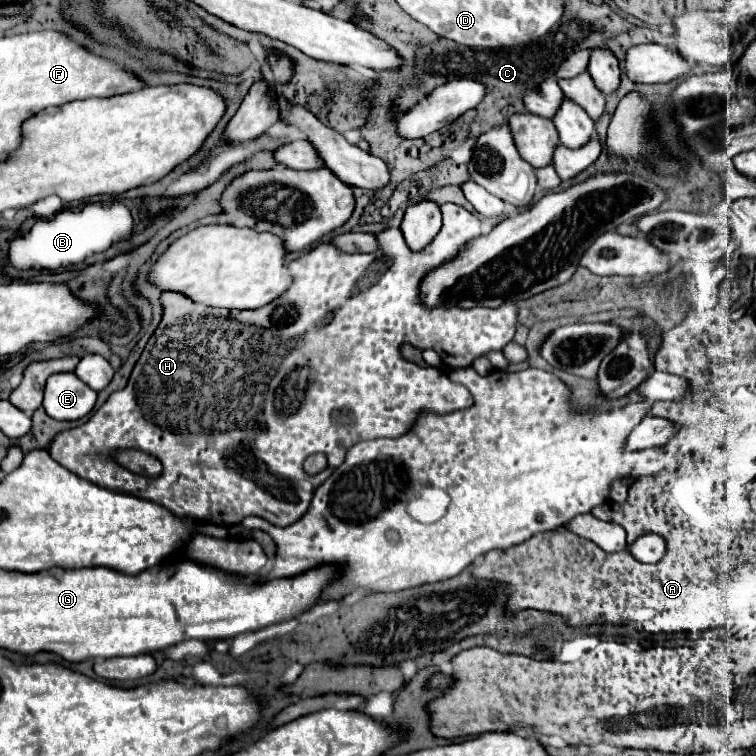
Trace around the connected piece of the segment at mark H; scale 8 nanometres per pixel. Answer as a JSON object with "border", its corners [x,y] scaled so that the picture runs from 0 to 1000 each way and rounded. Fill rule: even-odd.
{"border":[[[586,270],[583,280],[586,280],[586,299],[583,299],[581,310],[573,315],[573,323],[567,323],[567,328],[562,328],[557,333],[546,333],[546,331],[538,328],[536,315],[533,315],[528,302],[512,302],[512,304],[501,307],[499,310],[499,325],[501,328],[499,328],[499,333],[491,333],[491,336],[456,336],[456,333],[448,333],[446,328],[440,328],[438,323],[414,325],[398,341],[380,349],[380,354],[385,360],[385,378],[380,381],[380,386],[374,386],[366,397],[361,397],[358,402],[353,402],[348,407],[340,407],[340,410],[303,410],[303,415],[295,421],[295,418],[290,418],[287,407],[274,407],[274,405],[266,405],[266,402],[255,402],[242,389],[234,389],[234,386],[213,389],[213,394],[210,394],[210,399],[216,405],[213,426],[205,437],[205,442],[197,447],[187,474],[181,476],[168,511],[163,516],[149,519],[144,524],[144,529],[118,553],[118,558],[75,574],[67,585],[65,601],[70,603],[70,608],[75,608],[81,616],[91,619],[97,627],[102,627],[107,632],[112,632],[112,635],[118,635],[118,638],[123,638],[134,646],[144,646],[149,651],[165,651],[165,653],[176,653],[181,659],[213,667],[213,669],[224,672],[224,677],[229,677],[229,683],[253,685],[253,688],[261,688],[261,690],[282,690],[282,693],[311,696],[321,688],[321,680],[329,680],[329,683],[345,683],[353,690],[358,690],[361,696],[372,696],[372,698],[385,696],[388,690],[393,690],[406,677],[409,664],[414,659],[414,648],[419,643],[425,643],[446,616],[454,614],[456,601],[467,587],[472,587],[478,582],[493,582],[493,579],[533,577],[533,571],[544,569],[546,561],[552,558],[554,548],[560,548],[560,545],[594,548],[594,545],[615,542],[615,540],[626,537],[626,524],[612,508],[604,508],[604,505],[594,503],[594,497],[581,487],[554,487],[552,481],[538,479],[528,466],[530,455],[544,455],[554,463],[573,460],[575,466],[581,466],[583,476],[594,487],[618,487],[618,484],[626,481],[628,474],[634,474],[634,471],[639,471],[642,466],[649,466],[649,463],[665,463],[665,458],[679,450],[681,426],[684,426],[684,406],[679,397],[668,397],[663,402],[668,402],[668,405],[663,405],[663,410],[649,410],[655,407],[636,407],[636,405],[623,407],[623,410],[612,410],[612,407],[573,407],[573,410],[567,410],[557,402],[557,397],[554,397],[554,373],[560,370],[560,365],[567,357],[573,357],[578,349],[586,349],[589,344],[599,341],[615,325],[615,320],[620,320],[623,315],[636,310],[634,288],[626,286],[623,280],[618,280],[612,272]],[[157,593],[179,593],[179,595],[187,595],[187,598],[194,598],[194,601],[205,603],[216,614],[216,627],[208,630],[208,632],[176,630],[171,622],[160,619],[157,614],[152,614],[144,606],[149,601],[149,595],[157,595]],[[417,598],[427,598],[435,608],[435,616],[425,627],[409,630],[401,622],[401,608],[406,606],[406,601],[417,601]]]}

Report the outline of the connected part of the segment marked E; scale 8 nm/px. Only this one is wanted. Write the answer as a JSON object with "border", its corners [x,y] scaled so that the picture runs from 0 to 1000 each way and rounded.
{"border":[[[83,492],[65,497],[57,540],[73,556],[104,556],[123,542],[126,529],[126,516],[112,511],[97,492]]]}

